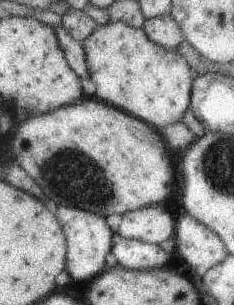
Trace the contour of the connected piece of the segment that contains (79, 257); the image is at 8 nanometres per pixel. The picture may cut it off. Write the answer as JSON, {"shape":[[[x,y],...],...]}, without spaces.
{"shape":[[[56,206],[58,224],[66,239],[66,260],[64,270],[78,284],[87,283],[105,270],[105,258],[111,249],[112,229],[103,216],[87,213],[77,208]]]}

